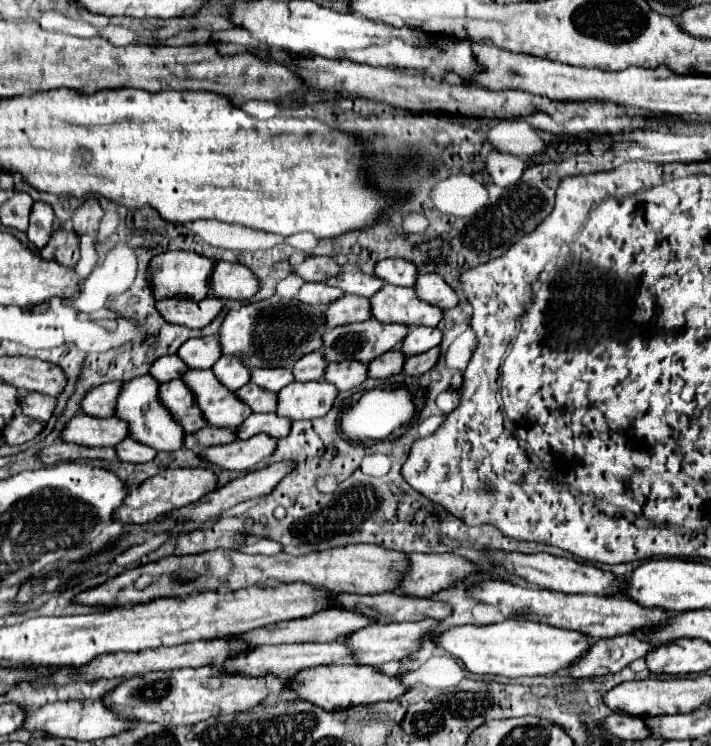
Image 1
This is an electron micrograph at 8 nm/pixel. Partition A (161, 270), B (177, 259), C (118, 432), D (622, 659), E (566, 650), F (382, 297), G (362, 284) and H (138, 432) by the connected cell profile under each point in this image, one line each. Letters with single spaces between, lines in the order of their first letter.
A B
C
D
E
F
G
H

